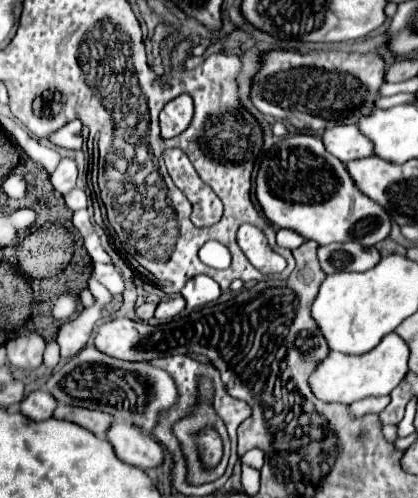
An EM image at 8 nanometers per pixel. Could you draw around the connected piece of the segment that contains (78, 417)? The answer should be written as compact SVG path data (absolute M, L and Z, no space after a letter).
M59 404L55 414L55 418L65 418L69 422L75 422L83 428L87 428L89 432L93 432L99 438L107 436L107 428L113 424L113 416L107 416L103 412L95 412L95 410L87 410L87 408L69 408Z

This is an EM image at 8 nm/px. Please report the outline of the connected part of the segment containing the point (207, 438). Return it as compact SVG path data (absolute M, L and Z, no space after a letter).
M205 428L199 436L197 436L197 442L199 442L199 448L201 448L201 458L205 462L207 468L213 468L219 458L221 458L221 440L217 436L215 430L211 428Z

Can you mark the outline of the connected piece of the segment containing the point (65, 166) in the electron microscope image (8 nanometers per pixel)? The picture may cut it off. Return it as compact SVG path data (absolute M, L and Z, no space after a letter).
M61 158L59 166L55 168L55 172L51 174L51 184L57 192L67 194L71 188L75 188L75 180L77 180L77 166L75 160L71 158Z

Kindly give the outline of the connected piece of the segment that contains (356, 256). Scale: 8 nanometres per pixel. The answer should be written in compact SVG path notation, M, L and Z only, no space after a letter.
M359 242L319 246L317 258L319 258L319 264L321 264L325 274L333 274L333 272L339 272L339 270L365 272L381 260L379 252L375 248L367 248Z

